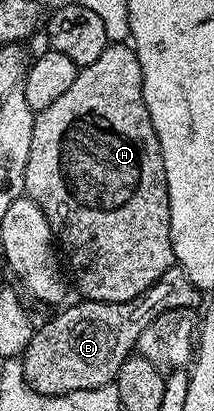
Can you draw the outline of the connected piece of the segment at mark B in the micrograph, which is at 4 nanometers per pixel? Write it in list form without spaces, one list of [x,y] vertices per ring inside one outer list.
[[[173,268],[164,275],[161,281],[155,282],[145,294],[138,295],[134,300],[125,302],[90,302],[76,300],[73,306],[65,305],[64,314],[52,318],[49,322],[37,325],[32,331],[32,339],[22,353],[24,378],[40,394],[69,394],[90,388],[111,386],[116,381],[119,369],[136,350],[138,336],[159,314],[177,308],[195,307],[198,291],[192,282],[179,268]]]

